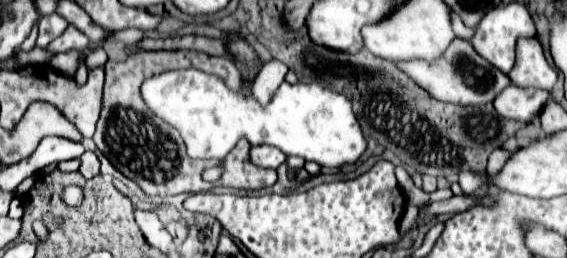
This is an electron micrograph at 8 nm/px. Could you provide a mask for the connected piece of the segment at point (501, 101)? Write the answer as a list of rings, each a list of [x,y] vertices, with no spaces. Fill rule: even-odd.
[[[510,84],[496,96],[494,108],[500,116],[526,124],[534,116],[540,114],[540,110],[544,108],[544,102],[548,102],[548,98],[550,98],[550,94],[546,90],[540,90],[540,88],[530,90],[530,88],[520,88],[520,86]]]

